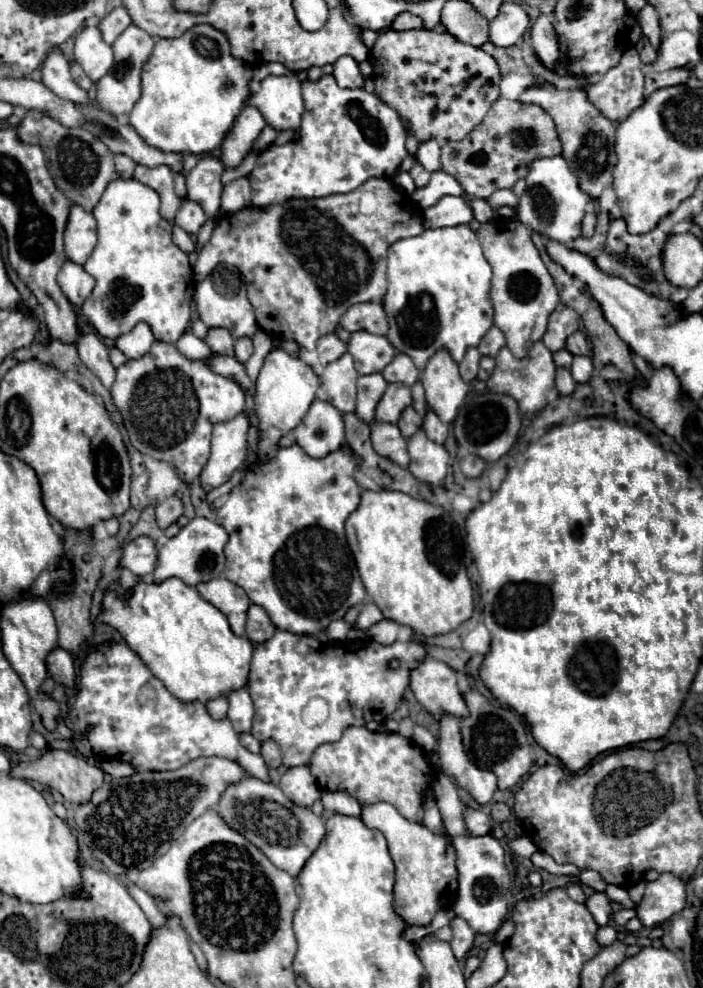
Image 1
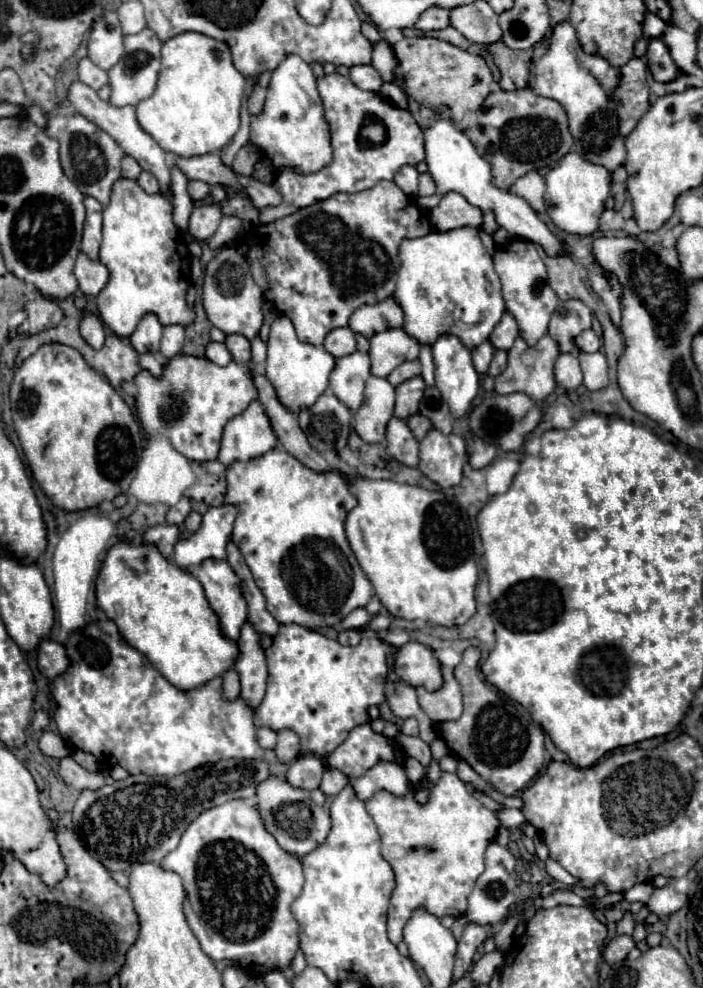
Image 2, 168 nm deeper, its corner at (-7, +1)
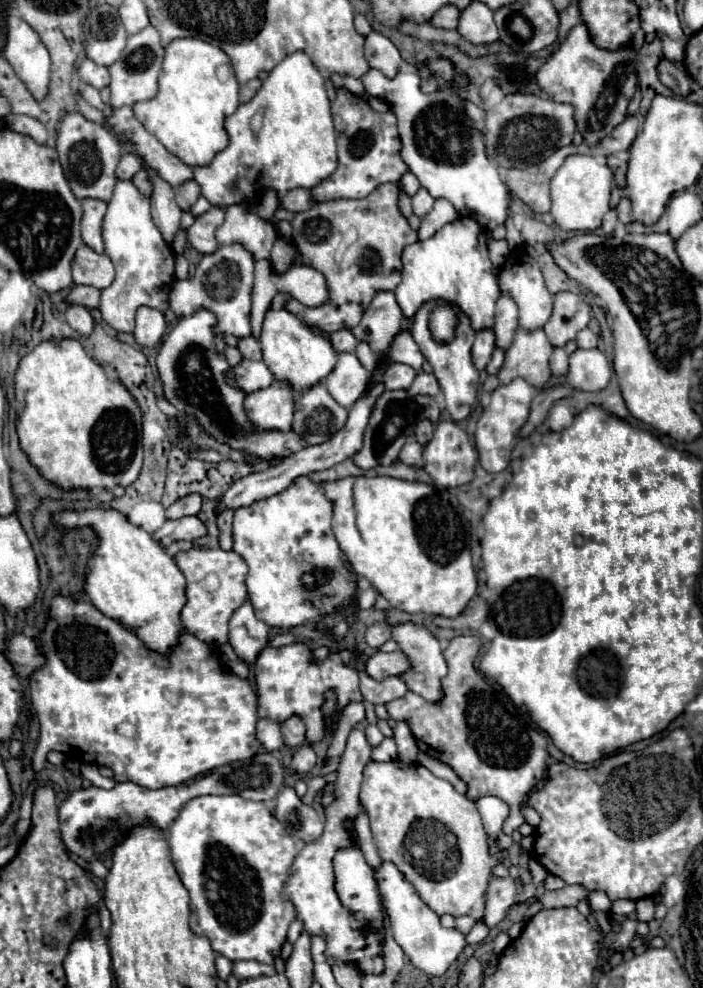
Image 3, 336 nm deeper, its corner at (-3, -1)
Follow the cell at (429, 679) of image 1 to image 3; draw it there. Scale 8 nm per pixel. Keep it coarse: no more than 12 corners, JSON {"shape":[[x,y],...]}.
{"shape":[[377,651],[365,673],[377,681],[401,675],[409,667],[401,651]]}

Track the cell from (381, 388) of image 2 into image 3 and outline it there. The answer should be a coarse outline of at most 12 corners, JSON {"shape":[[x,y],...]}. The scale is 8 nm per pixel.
{"shape":[[371,399],[355,401],[327,443],[309,445],[223,493],[231,509],[285,491],[297,477],[329,469],[363,445]]}

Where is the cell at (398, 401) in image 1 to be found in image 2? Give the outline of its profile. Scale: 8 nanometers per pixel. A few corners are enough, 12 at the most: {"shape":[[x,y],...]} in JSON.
{"shape":[[413,377],[397,385],[395,417],[419,413],[425,383]]}

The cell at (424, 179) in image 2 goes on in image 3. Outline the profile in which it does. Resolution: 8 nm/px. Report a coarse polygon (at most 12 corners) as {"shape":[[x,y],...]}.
{"shape":[[419,189],[413,197],[413,213],[419,219],[431,211],[433,199]]}

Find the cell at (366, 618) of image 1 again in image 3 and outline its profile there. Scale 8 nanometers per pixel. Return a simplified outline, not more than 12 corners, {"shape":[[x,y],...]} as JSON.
{"shape":[[387,623],[373,625],[365,633],[369,647],[379,649],[391,639]]}

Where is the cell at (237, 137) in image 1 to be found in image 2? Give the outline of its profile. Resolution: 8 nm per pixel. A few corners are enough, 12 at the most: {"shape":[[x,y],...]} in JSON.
{"shape":[[255,85],[249,97],[251,115],[259,115],[265,103],[265,89]]}

